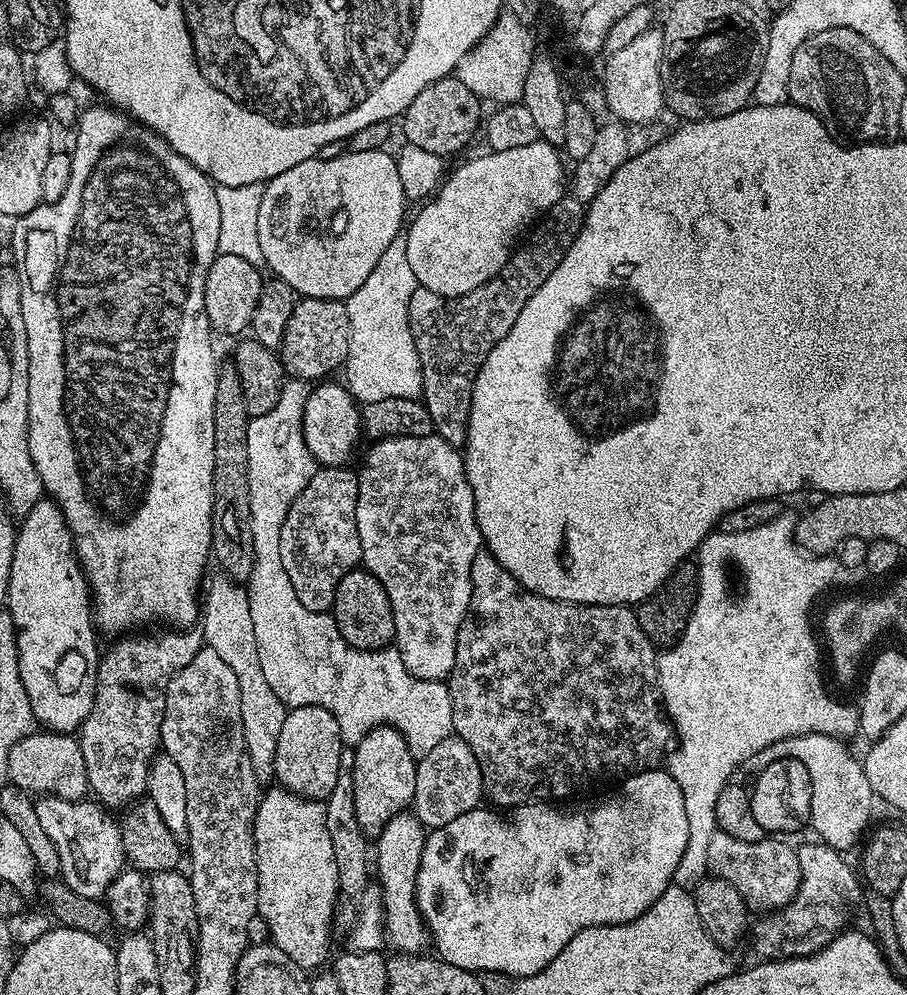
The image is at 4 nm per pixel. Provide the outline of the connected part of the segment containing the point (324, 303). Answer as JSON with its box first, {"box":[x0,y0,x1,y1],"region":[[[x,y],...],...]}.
{"box":[278,298,350,382],"region":[[[301,298],[294,306],[294,314],[290,314],[290,322],[286,322],[286,334],[282,338],[278,355],[289,377],[305,382],[320,382],[332,371],[339,369],[348,356],[350,346],[350,314],[346,314],[346,306],[342,300],[326,298]]]}

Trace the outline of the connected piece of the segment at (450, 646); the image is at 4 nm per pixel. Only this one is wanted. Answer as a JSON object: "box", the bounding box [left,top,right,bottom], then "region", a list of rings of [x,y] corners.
{"box":[356,434,482,681],"region":[[[435,434],[422,438],[378,440],[371,447],[368,457],[364,460],[364,465],[358,468],[360,481],[358,482],[356,521],[358,522],[358,538],[362,542],[360,559],[367,572],[374,574],[374,578],[378,578],[378,582],[382,582],[382,586],[390,598],[390,606],[394,614],[394,630],[396,631],[394,647],[400,651],[402,662],[406,662],[406,670],[410,670],[410,674],[414,678],[447,681],[452,675],[456,657],[458,630],[462,626],[464,615],[470,606],[470,594],[472,593],[470,566],[474,566],[474,554],[482,551],[482,541],[476,521],[476,507],[474,506],[474,490],[470,490],[470,482],[464,473],[464,458],[461,449],[450,446],[450,442],[446,442]]]}

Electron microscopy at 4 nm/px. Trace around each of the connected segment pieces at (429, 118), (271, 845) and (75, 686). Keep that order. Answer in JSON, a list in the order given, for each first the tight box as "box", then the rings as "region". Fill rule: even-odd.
[{"box":[402,74,482,158],"region":[[[454,74],[443,76],[438,82],[426,86],[426,90],[422,90],[422,94],[418,94],[418,98],[414,98],[414,102],[410,102],[410,106],[404,112],[402,123],[404,123],[404,136],[408,139],[405,141],[418,150],[426,150],[429,154],[438,154],[445,158],[451,158],[455,152],[462,151],[471,142],[472,135],[475,132],[477,135],[482,124],[480,108],[482,108],[482,102],[474,94],[474,90],[470,90]]]},{"box":[252,786,338,970],"region":[[[273,786],[260,797],[256,811],[256,821],[252,827],[252,837],[256,840],[256,869],[258,870],[259,919],[264,919],[268,927],[271,943],[290,954],[298,966],[306,970],[316,970],[328,956],[328,943],[334,933],[336,898],[338,886],[338,862],[334,856],[334,846],[330,844],[330,830],[326,830],[326,810],[318,800],[307,800],[287,788]]]},{"box":[6,498,102,734],"region":[[[42,498],[34,506],[34,510],[27,512],[19,521],[14,542],[14,554],[10,562],[10,578],[8,579],[8,599],[6,611],[12,615],[12,621],[16,627],[16,649],[18,650],[18,674],[22,678],[22,686],[26,686],[26,694],[30,698],[30,710],[34,714],[37,725],[43,726],[50,732],[62,732],[72,734],[79,729],[80,724],[90,714],[90,706],[94,706],[94,690],[96,689],[96,668],[100,665],[102,655],[101,645],[96,645],[98,629],[94,623],[92,611],[92,594],[88,590],[88,579],[84,571],[80,569],[80,559],[76,557],[76,547],[72,541],[72,535],[68,529],[62,510],[50,498]]]}]

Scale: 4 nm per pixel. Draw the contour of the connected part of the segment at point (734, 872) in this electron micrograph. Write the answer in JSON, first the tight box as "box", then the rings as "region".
{"box":[708,830,800,914],"region":[[[717,830],[710,838],[708,851],[708,866],[711,875],[722,878],[742,894],[748,903],[749,909],[760,911],[760,914],[778,912],[786,907],[798,894],[800,889],[800,863],[796,857],[796,848],[793,845],[783,844],[780,838],[765,838],[758,842],[741,842],[730,834]]]}

